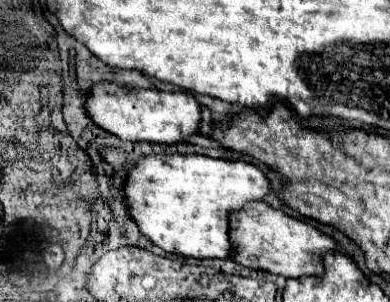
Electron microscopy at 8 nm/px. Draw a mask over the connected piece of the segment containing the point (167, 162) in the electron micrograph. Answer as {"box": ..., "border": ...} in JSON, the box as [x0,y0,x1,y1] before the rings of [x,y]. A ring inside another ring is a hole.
{"box":[126,154,270,259],"border":[[[198,154],[146,155],[128,173],[126,199],[130,217],[138,223],[142,235],[168,253],[194,259],[228,259],[234,253],[230,239],[230,213],[240,211],[250,201],[264,201],[270,193],[270,181],[264,171],[246,161],[224,161]]]}

